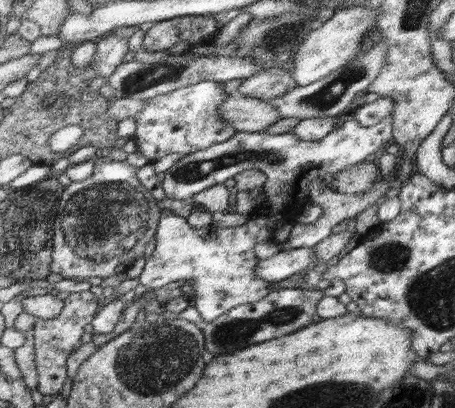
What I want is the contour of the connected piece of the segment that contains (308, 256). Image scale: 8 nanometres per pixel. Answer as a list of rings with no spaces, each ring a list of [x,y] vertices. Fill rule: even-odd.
[[[314,248],[281,250],[267,259],[259,259],[256,274],[265,281],[279,282],[304,271],[316,260]]]

